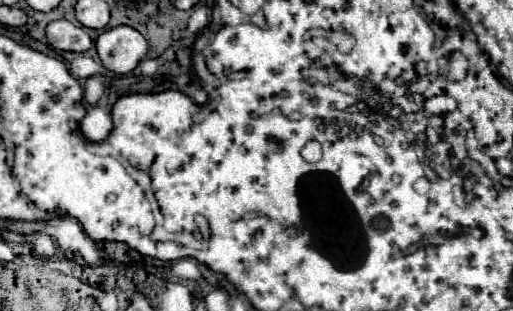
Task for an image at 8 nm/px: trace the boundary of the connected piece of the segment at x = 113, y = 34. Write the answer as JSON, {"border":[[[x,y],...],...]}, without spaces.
{"border":[[[117,26],[105,30],[97,38],[95,48],[107,70],[117,74],[127,74],[145,58],[147,40],[135,28]]]}

